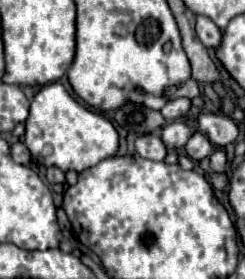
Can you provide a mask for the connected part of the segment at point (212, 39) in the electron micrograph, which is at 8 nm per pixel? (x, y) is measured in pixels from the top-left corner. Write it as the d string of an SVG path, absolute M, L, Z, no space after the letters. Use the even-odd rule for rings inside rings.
M198 16L198 20L196 20L196 34L206 48L216 50L222 44L222 32L218 30L218 26L212 20L208 20L204 16Z

